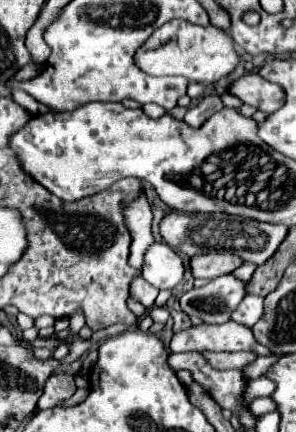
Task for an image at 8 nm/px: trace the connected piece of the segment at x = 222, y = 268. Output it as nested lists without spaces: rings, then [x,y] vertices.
[[[208,253],[208,255],[192,257],[190,259],[190,271],[194,277],[214,279],[214,277],[232,273],[242,263],[244,261],[240,257],[234,257],[232,253]]]

